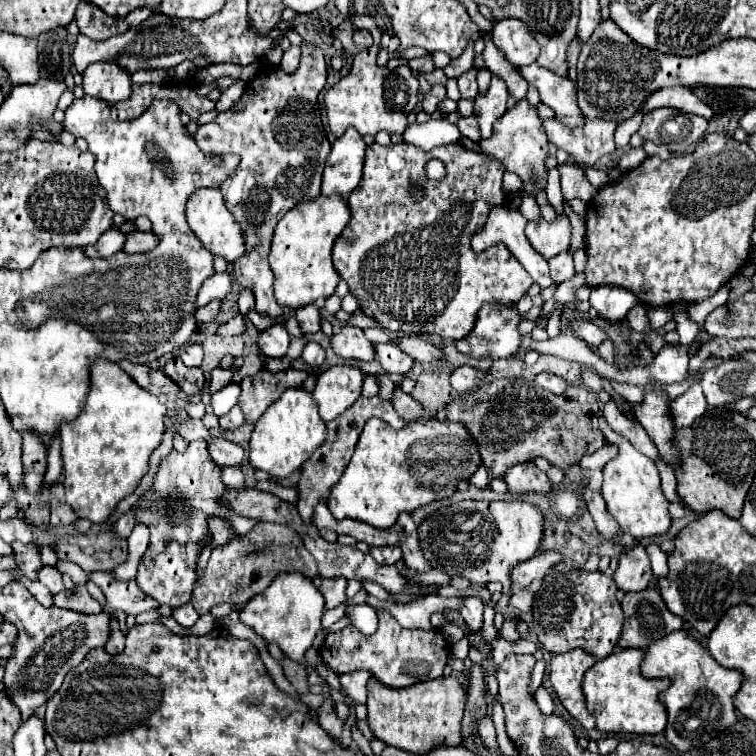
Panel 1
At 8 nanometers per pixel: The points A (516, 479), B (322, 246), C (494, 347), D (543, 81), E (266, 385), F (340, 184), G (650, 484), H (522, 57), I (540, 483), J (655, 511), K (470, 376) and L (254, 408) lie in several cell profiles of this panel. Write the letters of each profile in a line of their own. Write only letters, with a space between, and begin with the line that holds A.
A I
B
C
D
E L
F
G J
H
K

